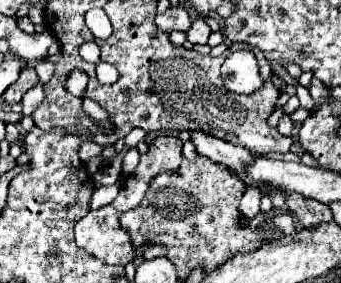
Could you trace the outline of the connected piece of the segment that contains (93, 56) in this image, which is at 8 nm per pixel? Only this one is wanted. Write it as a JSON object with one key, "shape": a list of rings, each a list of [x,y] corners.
{"shape":[[[95,41],[86,42],[81,45],[79,53],[87,62],[96,64],[100,61],[100,48]]]}

